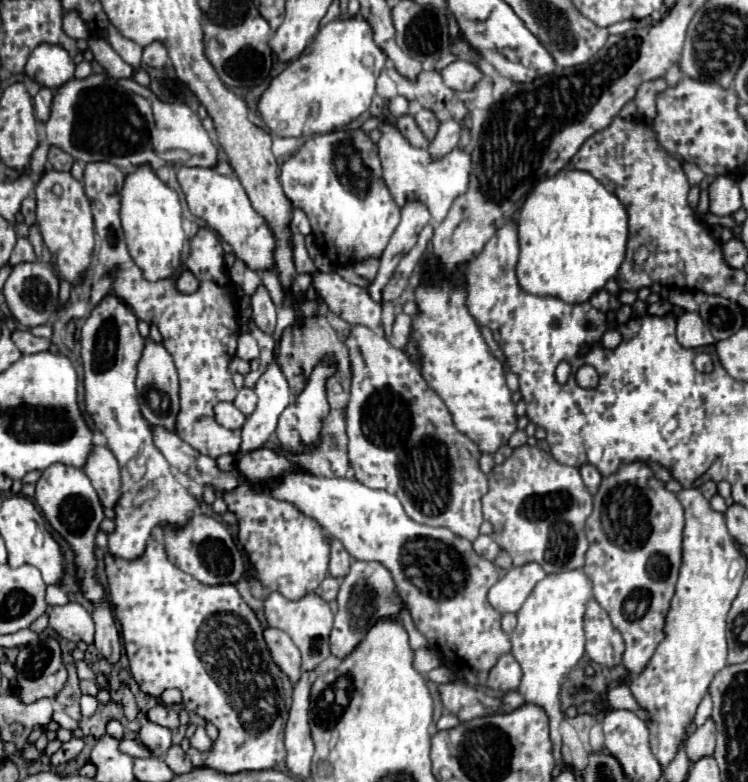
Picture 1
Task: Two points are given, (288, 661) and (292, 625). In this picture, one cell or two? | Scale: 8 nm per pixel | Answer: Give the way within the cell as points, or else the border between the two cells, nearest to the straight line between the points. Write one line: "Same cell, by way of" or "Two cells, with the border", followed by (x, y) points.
Two cells, with the border (269, 627), (279, 628), (292, 638), (293, 643), (296, 644), (301, 652), (302, 670)

